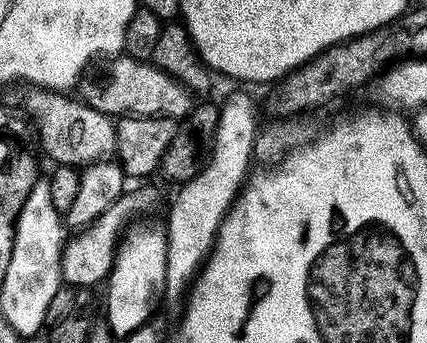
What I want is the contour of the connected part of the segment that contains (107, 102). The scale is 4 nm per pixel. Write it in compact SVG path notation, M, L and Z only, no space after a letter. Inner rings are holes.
M120 55L115 68L111 68L100 80L91 80L82 85L82 99L93 110L104 112L112 118L125 116L167 116L176 122L190 117L193 109L193 94L181 82L169 74L134 56Z

